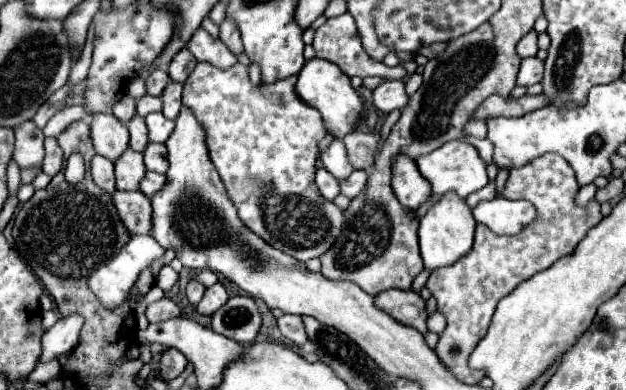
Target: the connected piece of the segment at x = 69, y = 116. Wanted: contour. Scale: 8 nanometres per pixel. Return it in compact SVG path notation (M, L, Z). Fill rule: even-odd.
M82 106L65 107L49 120L45 126L44 135L57 137L72 122L83 119L85 115L86 113Z

